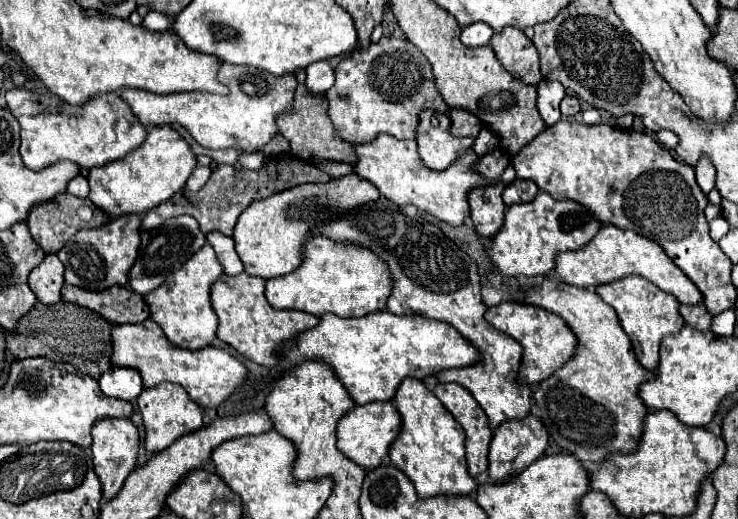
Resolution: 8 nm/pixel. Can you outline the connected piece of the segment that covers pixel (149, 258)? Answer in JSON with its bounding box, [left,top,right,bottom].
[129,215,207,295]

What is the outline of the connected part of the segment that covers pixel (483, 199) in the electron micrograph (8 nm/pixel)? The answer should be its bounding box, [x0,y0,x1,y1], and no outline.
[469,185,505,239]

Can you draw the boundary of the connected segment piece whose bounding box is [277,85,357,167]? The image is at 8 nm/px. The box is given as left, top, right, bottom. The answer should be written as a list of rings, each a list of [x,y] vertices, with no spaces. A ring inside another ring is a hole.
[[[299,85],[295,91],[295,107],[293,113],[285,113],[277,119],[279,123],[279,133],[291,141],[291,149],[299,159],[333,159],[333,161],[343,161],[355,167],[357,155],[355,149],[349,143],[343,143],[335,129],[331,127],[331,119],[327,115],[327,99],[323,95],[311,95],[305,85]]]

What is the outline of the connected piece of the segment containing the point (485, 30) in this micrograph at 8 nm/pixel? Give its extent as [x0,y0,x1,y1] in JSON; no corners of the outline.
[461,23,493,47]

